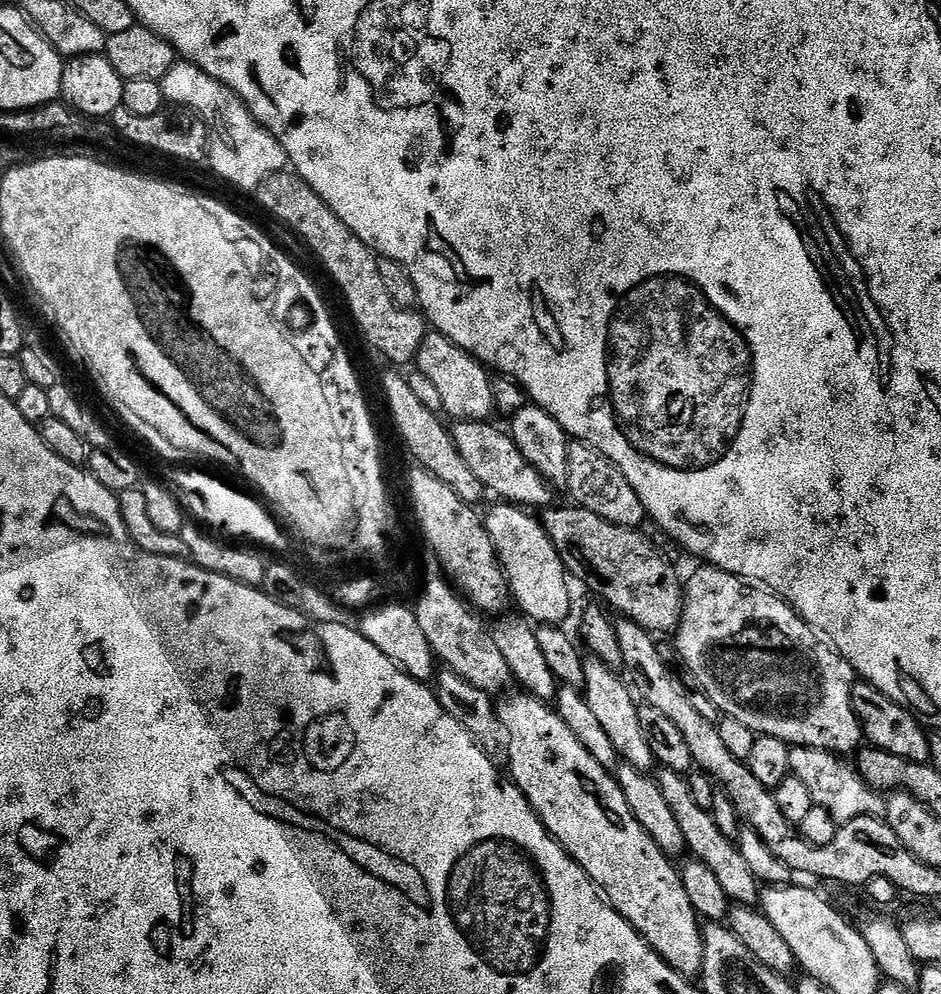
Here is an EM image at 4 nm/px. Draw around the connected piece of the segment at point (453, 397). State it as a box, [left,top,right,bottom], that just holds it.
[414,330,493,422]

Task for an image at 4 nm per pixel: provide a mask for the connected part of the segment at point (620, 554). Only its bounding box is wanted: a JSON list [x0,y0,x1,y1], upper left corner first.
[542,506,684,634]

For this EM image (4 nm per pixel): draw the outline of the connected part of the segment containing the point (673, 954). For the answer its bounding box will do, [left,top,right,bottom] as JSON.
[498,694,704,978]

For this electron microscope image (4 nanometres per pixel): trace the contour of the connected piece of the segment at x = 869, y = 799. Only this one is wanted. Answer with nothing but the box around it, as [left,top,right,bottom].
[789,747,886,825]

